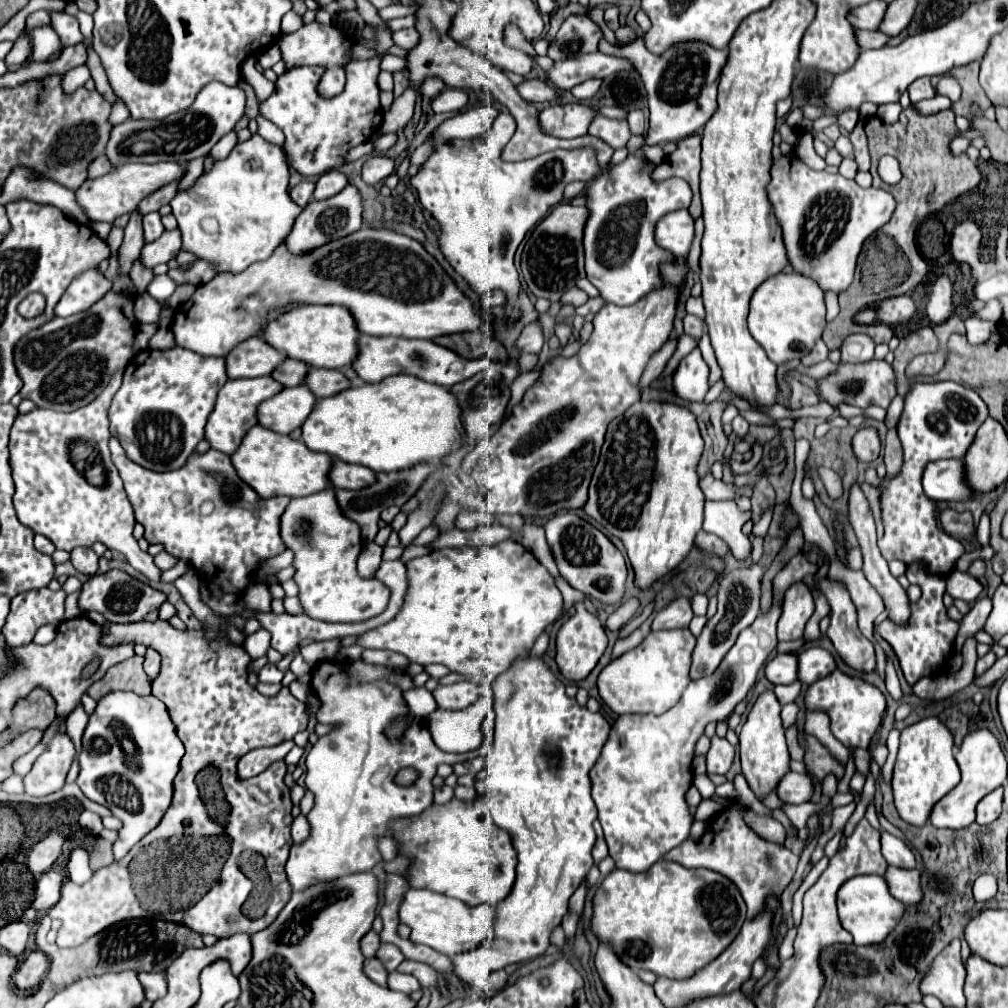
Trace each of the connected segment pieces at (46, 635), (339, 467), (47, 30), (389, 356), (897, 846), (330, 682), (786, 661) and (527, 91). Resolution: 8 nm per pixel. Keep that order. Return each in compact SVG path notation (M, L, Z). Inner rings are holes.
M47 624L36 632L33 642L39 645L45 645L54 640L57 635L57 627L52 624Z
M332 459L328 481L336 489L360 489L372 483L372 479L376 479L374 471L368 471L366 467L360 467L360 465L344 463L340 459Z
M38 27L38 29L32 29L32 31L24 31L32 37L32 43L34 43L34 51L32 51L32 61L46 61L52 53L60 51L62 45L60 45L60 39L56 35L56 31L52 27Z
M368 335L358 337L358 355L352 361L352 369L366 381L366 383L376 383L388 375L398 375L398 373L410 373L414 377L420 377L424 381L436 383L450 387L454 383L460 383L464 379L470 379L478 371L484 371L488 367L488 359L478 359L478 361L466 361L460 359L454 351L440 347L432 341L422 341L422 339L376 339Z
M882 831L882 855L888 865L904 867L904 869L916 867L914 853L906 847L906 843L902 839L890 835L888 831Z
M326 663L318 667L312 675L312 691L322 699L316 719L330 725L332 731L320 737L306 755L306 787L316 795L316 803L308 813L312 835L302 845L290 849L286 863L286 875L294 891L316 881L368 871L380 863L382 855L376 847L376 837L386 835L390 819L412 817L432 805L432 777L436 775L436 767L440 763L454 765L488 755L494 735L494 713L488 713L482 721L484 741L468 753L440 751L422 721L414 721L400 741L390 741L384 737L384 727L408 713L402 705L402 691L388 681L352 685L344 665ZM402 767L418 769L420 777L414 785L400 787L394 783L394 775Z
M780 653L764 665L764 677L774 685L788 685L796 681L796 655Z
M524 79L524 83L520 83L516 91L528 103L544 103L554 99L558 93L554 87L550 87L546 81L540 79Z

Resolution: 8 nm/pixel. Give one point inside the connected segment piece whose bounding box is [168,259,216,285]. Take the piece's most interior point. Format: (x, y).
(202, 271)

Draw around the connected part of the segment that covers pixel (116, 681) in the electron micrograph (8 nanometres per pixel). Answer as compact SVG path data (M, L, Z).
M134 655L128 661L112 665L112 669L90 687L90 697L98 701L112 691L132 691L138 695L150 693L150 681L142 669L142 657Z

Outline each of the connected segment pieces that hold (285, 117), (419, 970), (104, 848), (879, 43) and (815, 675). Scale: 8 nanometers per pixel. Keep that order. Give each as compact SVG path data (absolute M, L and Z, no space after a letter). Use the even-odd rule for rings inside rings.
M381 57L350 61L345 66L345 89L332 99L326 99L318 93L318 83L324 75L322 67L298 67L278 77L274 93L260 105L260 115L282 129L282 133L286 135L286 153L290 165L300 175L322 175L328 169L340 167L344 163L342 155L348 149L372 137L374 117L376 123L382 123L384 111L378 99L377 82L380 62Z
M404 961L396 971L400 973L410 973L414 975L422 987L430 987L430 985L438 985L440 983L440 975L438 971L434 971L430 965L426 963L418 963L418 961Z
M98 835L96 837L96 845L90 851L90 867L92 869L100 869L100 867L104 867L106 863L112 863L112 861L114 861L114 857L112 857L112 845Z
M856 29L856 43L860 49L880 49L888 43L888 35L880 33L880 31L862 31L862 29Z
M810 647L798 653L798 681L804 685L830 675L834 669L834 657L820 647Z

